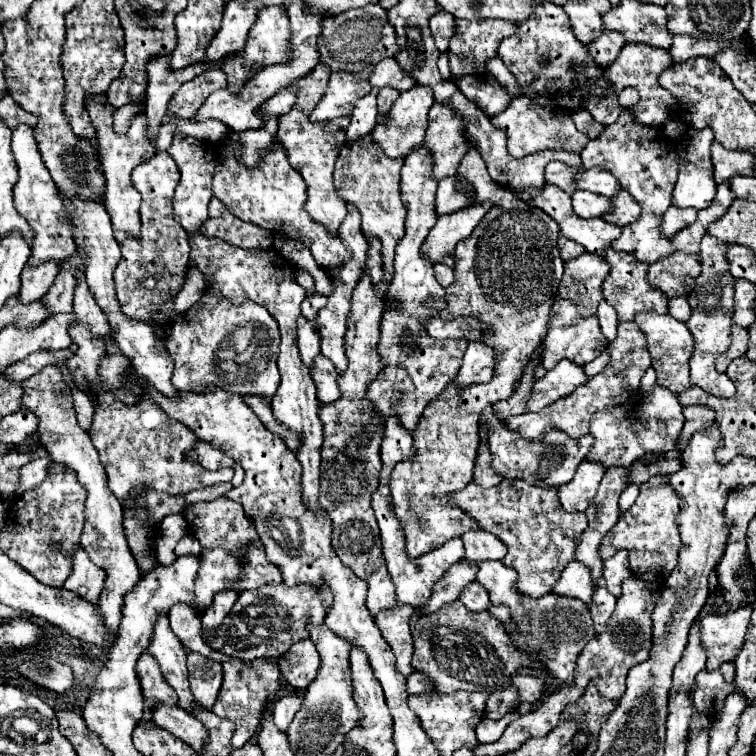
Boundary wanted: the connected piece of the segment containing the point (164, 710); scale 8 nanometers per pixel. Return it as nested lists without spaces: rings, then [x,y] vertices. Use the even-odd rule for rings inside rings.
[[[158,706],[152,712],[152,720],[168,730],[170,734],[174,734],[178,740],[182,740],[184,744],[188,744],[190,748],[194,748],[196,752],[200,752],[204,748],[204,742],[208,738],[208,730],[204,728],[204,724],[194,718],[188,716],[188,712],[184,712],[178,706]]]

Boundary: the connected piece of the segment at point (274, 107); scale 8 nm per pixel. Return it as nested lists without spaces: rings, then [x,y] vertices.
[[[282,88],[276,96],[272,96],[260,110],[260,114],[274,114],[274,116],[282,116],[284,112],[288,112],[292,108],[292,104],[296,102],[296,94],[288,88]]]

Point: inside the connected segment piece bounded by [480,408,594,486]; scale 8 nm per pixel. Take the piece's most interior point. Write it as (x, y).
(516, 458)

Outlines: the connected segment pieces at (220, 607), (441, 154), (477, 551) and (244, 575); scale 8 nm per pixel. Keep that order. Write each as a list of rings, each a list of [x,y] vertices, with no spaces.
[[[222,590],[214,596],[214,602],[212,606],[208,608],[208,612],[202,614],[202,626],[206,632],[214,632],[216,626],[222,624],[222,620],[230,614],[232,606],[236,604],[238,600],[238,594],[232,592],[232,590]]]
[[[434,104],[428,112],[426,146],[434,154],[434,176],[454,176],[462,156],[468,152],[462,116],[448,104]]]
[[[484,530],[466,532],[462,536],[464,548],[466,548],[466,560],[482,562],[482,560],[502,560],[506,556],[506,546],[500,538],[494,534],[488,534]]]
[[[216,498],[210,502],[196,502],[184,512],[184,516],[192,528],[192,534],[200,540],[204,550],[224,548],[226,552],[232,552],[242,560],[244,568],[238,576],[238,582],[232,584],[232,590],[244,592],[244,590],[258,590],[264,584],[282,584],[280,570],[276,568],[276,564],[272,564],[266,558],[260,536],[254,524],[248,520],[248,516],[244,516],[244,510],[240,508],[240,504],[230,502],[226,498]]]

